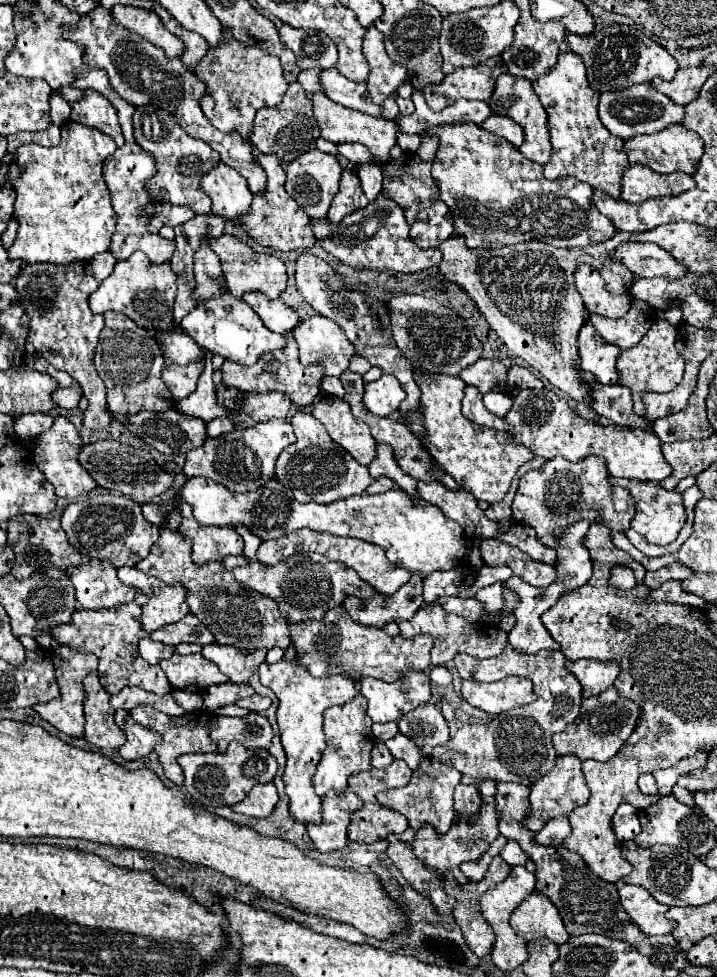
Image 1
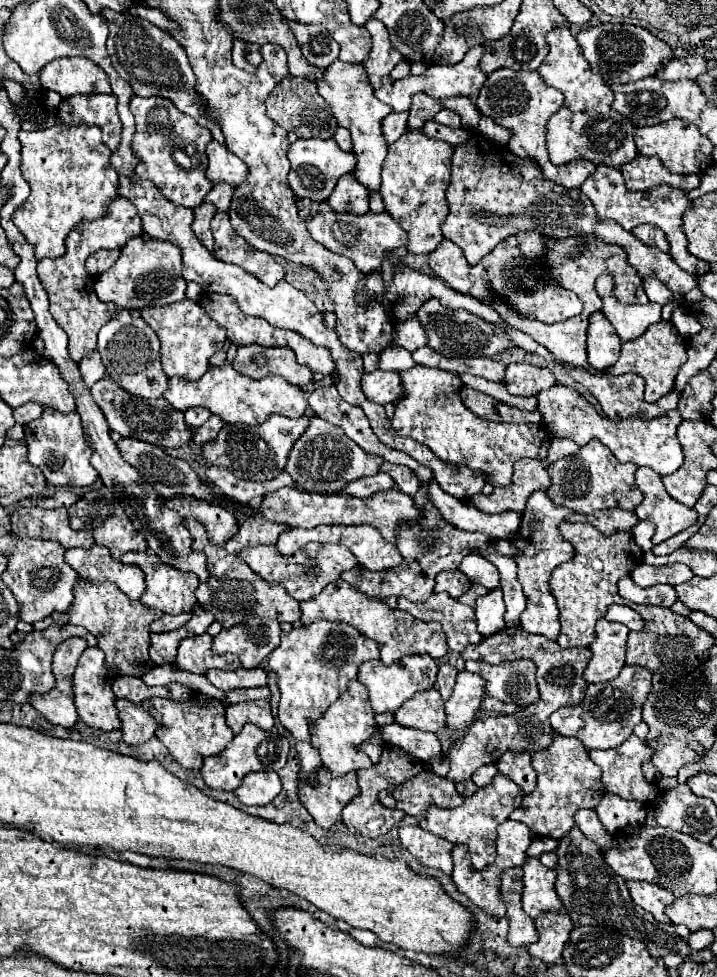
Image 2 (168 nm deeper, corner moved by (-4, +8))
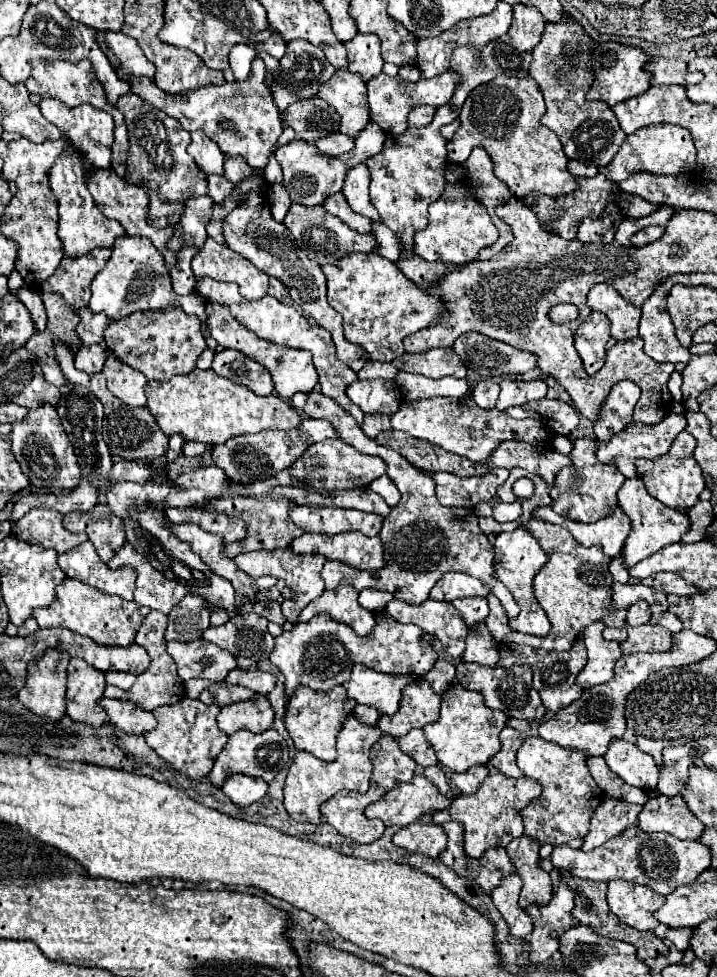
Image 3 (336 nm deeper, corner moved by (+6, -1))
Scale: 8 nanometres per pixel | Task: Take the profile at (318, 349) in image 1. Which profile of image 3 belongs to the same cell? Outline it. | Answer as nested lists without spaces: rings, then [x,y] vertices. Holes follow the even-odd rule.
[[[206,304],[206,312],[208,312],[208,326],[212,332],[212,338],[222,346],[222,348],[234,348],[238,352],[242,352],[244,356],[256,360],[258,364],[262,364],[270,374],[272,374],[272,382],[274,382],[274,390],[280,398],[290,400],[296,392],[312,392],[314,386],[318,384],[318,374],[316,368],[312,364],[312,354],[306,350],[294,350],[294,348],[286,348],[286,346],[278,346],[272,342],[266,342],[262,338],[258,338],[254,332],[242,328],[242,324],[230,314],[230,310],[222,304]]]

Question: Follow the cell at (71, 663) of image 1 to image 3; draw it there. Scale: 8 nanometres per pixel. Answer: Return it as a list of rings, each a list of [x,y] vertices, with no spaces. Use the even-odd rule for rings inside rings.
[[[52,648],[52,650],[46,650],[46,654],[38,662],[28,664],[28,680],[26,680],[24,688],[18,694],[20,702],[28,710],[32,710],[34,714],[46,716],[54,722],[66,714],[64,696],[66,696],[66,666],[68,666],[68,660],[70,660],[68,652]]]

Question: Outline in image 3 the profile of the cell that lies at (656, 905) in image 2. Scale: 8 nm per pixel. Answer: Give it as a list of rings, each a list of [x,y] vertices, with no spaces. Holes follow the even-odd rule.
[[[614,878],[608,882],[608,906],[610,910],[628,926],[636,930],[654,930],[658,920],[654,912],[662,906],[664,896],[654,894],[648,886],[638,886],[634,882],[626,882]]]

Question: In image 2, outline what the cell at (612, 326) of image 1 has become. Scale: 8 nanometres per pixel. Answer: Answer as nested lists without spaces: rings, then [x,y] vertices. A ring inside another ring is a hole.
[[[602,275],[596,281],[596,289],[604,297],[602,313],[608,317],[608,321],[614,325],[618,337],[622,341],[630,341],[640,337],[652,323],[658,323],[662,305],[658,303],[646,303],[646,305],[620,305],[612,297],[612,279],[608,275]],[[654,307],[656,307],[656,319],[654,319]]]

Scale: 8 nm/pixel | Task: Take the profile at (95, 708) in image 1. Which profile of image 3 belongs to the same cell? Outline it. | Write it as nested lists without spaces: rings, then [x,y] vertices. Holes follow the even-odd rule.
[[[70,658],[66,692],[68,716],[96,728],[102,726],[106,722],[106,712],[98,700],[104,696],[104,686],[104,672],[86,664],[82,658]]]

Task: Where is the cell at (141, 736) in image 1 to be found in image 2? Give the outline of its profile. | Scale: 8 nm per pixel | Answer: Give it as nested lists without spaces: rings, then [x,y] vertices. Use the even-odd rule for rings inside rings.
[[[116,699],[116,709],[122,721],[122,739],[126,745],[142,745],[154,737],[158,723],[140,705],[126,699]]]

